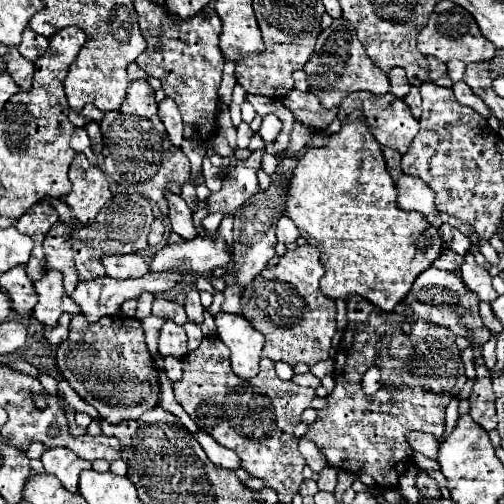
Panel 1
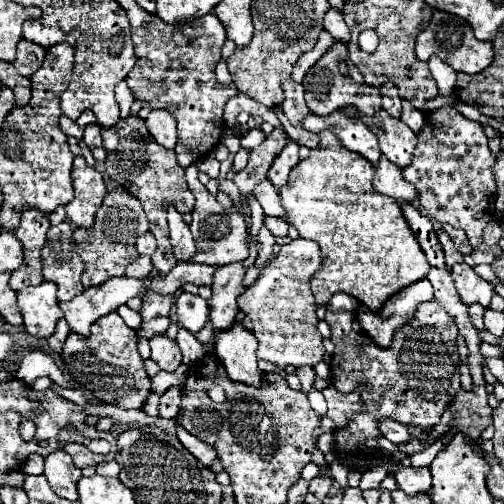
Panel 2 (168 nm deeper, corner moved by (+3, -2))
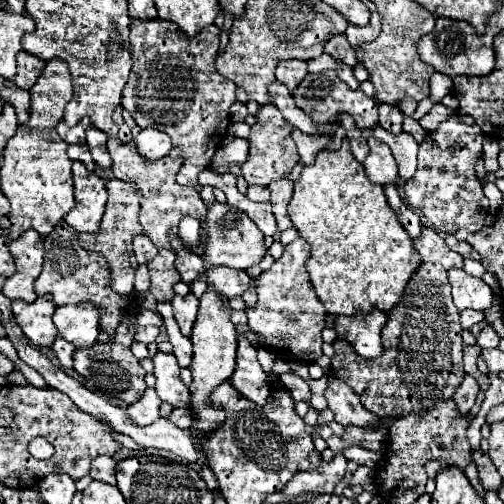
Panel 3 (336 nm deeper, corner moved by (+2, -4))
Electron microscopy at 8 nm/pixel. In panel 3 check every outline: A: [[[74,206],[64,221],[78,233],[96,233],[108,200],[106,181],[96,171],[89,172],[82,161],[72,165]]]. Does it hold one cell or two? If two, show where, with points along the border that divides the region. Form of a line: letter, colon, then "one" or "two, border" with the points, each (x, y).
A: one

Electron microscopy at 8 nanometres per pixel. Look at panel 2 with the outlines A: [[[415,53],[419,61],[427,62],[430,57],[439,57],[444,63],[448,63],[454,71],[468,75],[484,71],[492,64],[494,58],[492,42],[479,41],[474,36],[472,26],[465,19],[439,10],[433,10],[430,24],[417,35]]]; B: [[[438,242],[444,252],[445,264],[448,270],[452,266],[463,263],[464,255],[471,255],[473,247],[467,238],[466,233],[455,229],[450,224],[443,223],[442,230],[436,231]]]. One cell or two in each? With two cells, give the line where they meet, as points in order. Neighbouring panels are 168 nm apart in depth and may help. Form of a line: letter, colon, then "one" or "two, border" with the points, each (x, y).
A: one
B: two, border (442, 230), (448, 235), (462, 256)

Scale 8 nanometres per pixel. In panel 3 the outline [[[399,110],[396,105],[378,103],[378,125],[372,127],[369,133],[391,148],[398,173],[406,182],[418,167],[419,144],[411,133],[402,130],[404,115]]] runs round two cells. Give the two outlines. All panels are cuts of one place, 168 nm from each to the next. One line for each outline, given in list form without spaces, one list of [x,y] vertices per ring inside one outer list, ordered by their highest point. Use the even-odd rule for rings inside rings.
[[[378,103],[378,125],[390,133],[401,133],[404,115],[396,105]]]
[[[376,125],[369,131],[371,136],[383,141],[391,148],[395,162],[397,163],[398,173],[404,182],[413,177],[418,167],[419,144],[413,135],[401,130],[401,133],[390,133],[382,125]]]

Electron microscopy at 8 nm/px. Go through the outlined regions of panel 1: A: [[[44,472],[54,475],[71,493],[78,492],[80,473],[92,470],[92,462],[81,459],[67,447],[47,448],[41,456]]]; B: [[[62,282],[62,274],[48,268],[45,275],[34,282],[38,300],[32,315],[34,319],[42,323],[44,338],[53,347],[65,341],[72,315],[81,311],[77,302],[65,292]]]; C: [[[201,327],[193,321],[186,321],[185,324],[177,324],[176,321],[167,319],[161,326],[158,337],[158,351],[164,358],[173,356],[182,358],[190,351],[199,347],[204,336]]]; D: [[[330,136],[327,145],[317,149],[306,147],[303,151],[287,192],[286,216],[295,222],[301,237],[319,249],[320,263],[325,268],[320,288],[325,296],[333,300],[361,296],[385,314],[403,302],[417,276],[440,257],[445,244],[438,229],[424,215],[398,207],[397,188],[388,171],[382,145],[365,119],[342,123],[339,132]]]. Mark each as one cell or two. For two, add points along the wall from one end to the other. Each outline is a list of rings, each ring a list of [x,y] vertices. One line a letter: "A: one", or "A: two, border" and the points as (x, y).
A: one
B: two, border (71, 315), (65, 312), (54, 325), (51, 327), (45, 325), (43, 327)
C: two, border (183, 325), (182, 328), (185, 331), (189, 351)
D: one

